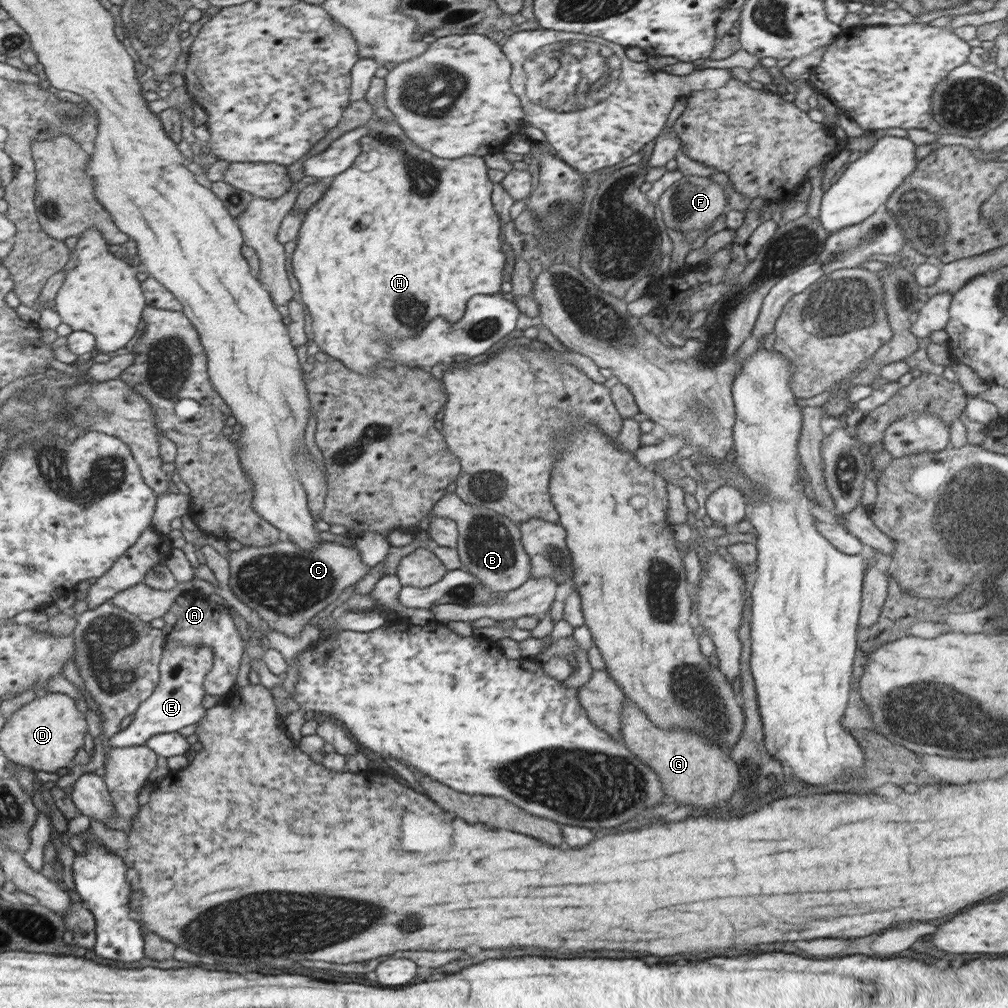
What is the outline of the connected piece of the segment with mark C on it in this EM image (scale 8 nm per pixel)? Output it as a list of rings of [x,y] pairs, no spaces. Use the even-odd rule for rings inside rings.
[[[285,535],[270,546],[243,546],[240,551],[230,551],[228,562],[228,584],[236,597],[258,612],[265,624],[268,624],[268,628],[291,637],[297,637],[313,616],[336,601],[348,586],[364,578],[371,568],[360,560],[360,552],[356,548],[322,540],[314,550],[302,550],[290,538],[285,538]]]

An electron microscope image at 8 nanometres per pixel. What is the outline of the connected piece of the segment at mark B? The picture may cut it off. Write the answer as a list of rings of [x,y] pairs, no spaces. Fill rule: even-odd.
[[[452,492],[446,494],[435,502],[432,509],[427,516],[424,518],[424,522],[429,519],[429,516],[442,516],[442,518],[451,518],[456,522],[457,529],[459,530],[459,538],[457,544],[458,556],[460,556],[460,562],[466,572],[474,574],[476,580],[490,588],[493,592],[507,593],[512,589],[520,587],[532,576],[532,564],[530,564],[530,556],[526,554],[524,546],[522,546],[522,532],[520,532],[519,524],[507,518],[503,514],[498,514],[496,511],[484,508],[478,504],[466,504],[458,496],[458,494]]]

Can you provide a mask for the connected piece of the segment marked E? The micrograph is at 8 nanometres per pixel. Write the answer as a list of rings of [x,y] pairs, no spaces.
[[[164,642],[164,654],[161,660],[161,680],[157,690],[146,699],[130,725],[111,737],[108,741],[112,747],[140,746],[152,736],[178,732],[184,726],[197,724],[205,718],[206,708],[202,708],[202,698],[206,696],[205,679],[213,668],[214,652],[212,647],[194,647],[194,645],[178,645]]]

